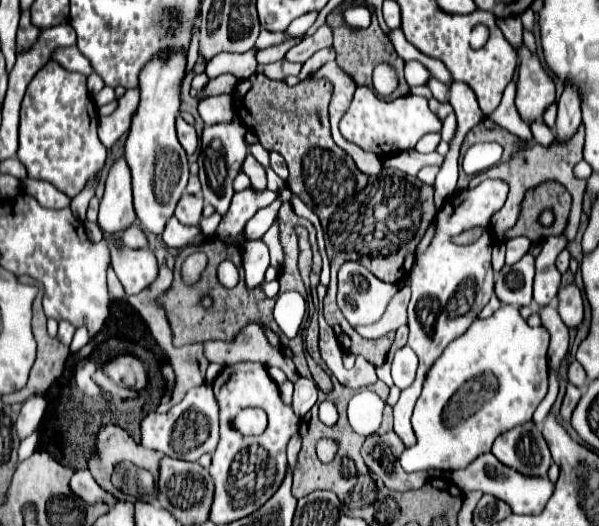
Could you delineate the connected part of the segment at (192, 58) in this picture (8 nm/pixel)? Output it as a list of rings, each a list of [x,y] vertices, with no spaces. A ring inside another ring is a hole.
[[[194,29],[192,32],[192,39],[191,39],[191,44],[190,48],[188,50],[187,54],[187,71],[185,73],[185,76],[191,72],[193,67],[195,66],[196,62],[198,61],[200,55],[199,55],[199,42],[197,41],[197,33],[198,30]]]

